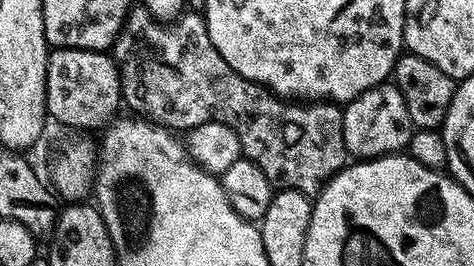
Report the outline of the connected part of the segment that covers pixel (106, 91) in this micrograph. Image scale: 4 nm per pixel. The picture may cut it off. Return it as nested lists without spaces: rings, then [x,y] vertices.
[[[60,48],[50,53],[47,61],[47,111],[50,119],[91,130],[87,128],[114,121],[115,111],[122,100],[123,81],[119,79],[119,66],[106,51]]]

